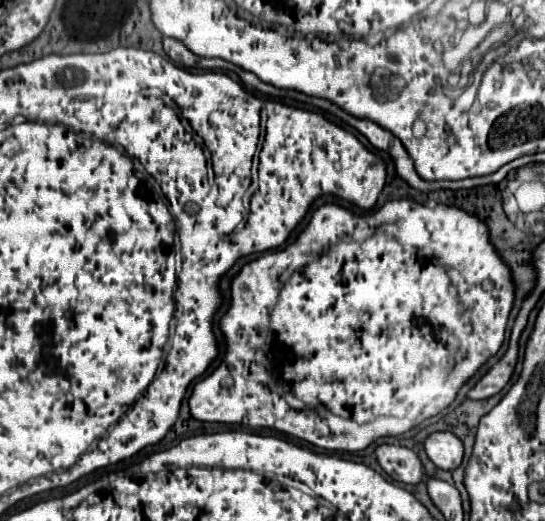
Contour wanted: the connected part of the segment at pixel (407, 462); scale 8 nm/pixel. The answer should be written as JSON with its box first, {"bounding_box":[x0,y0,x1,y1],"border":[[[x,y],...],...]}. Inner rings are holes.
{"bounding_box":[377,444,423,484],"border":[[[383,444],[377,448],[377,460],[381,468],[397,482],[419,484],[423,480],[423,464],[409,448]]]}

